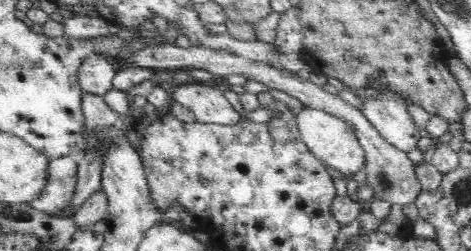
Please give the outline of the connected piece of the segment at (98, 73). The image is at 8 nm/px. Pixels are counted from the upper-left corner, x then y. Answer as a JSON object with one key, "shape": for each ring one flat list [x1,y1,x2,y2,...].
{"shape":[[93,51,85,55,77,67,77,81,82,91,103,96,111,90,111,79,115,72,116,66,110,56]]}

